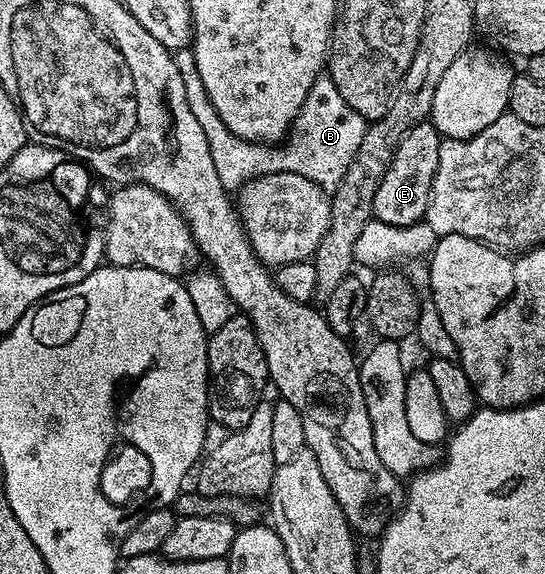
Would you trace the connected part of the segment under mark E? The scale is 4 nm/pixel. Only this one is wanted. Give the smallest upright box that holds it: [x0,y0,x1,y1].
[373,122,442,227]

